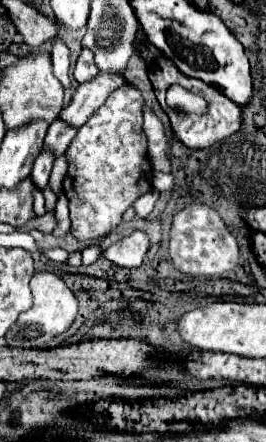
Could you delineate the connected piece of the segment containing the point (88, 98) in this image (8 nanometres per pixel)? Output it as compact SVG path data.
M99 73L91 83L83 83L77 87L69 105L63 107L59 119L69 127L79 129L87 123L87 119L105 103L107 95L125 83L123 75L103 75Z

